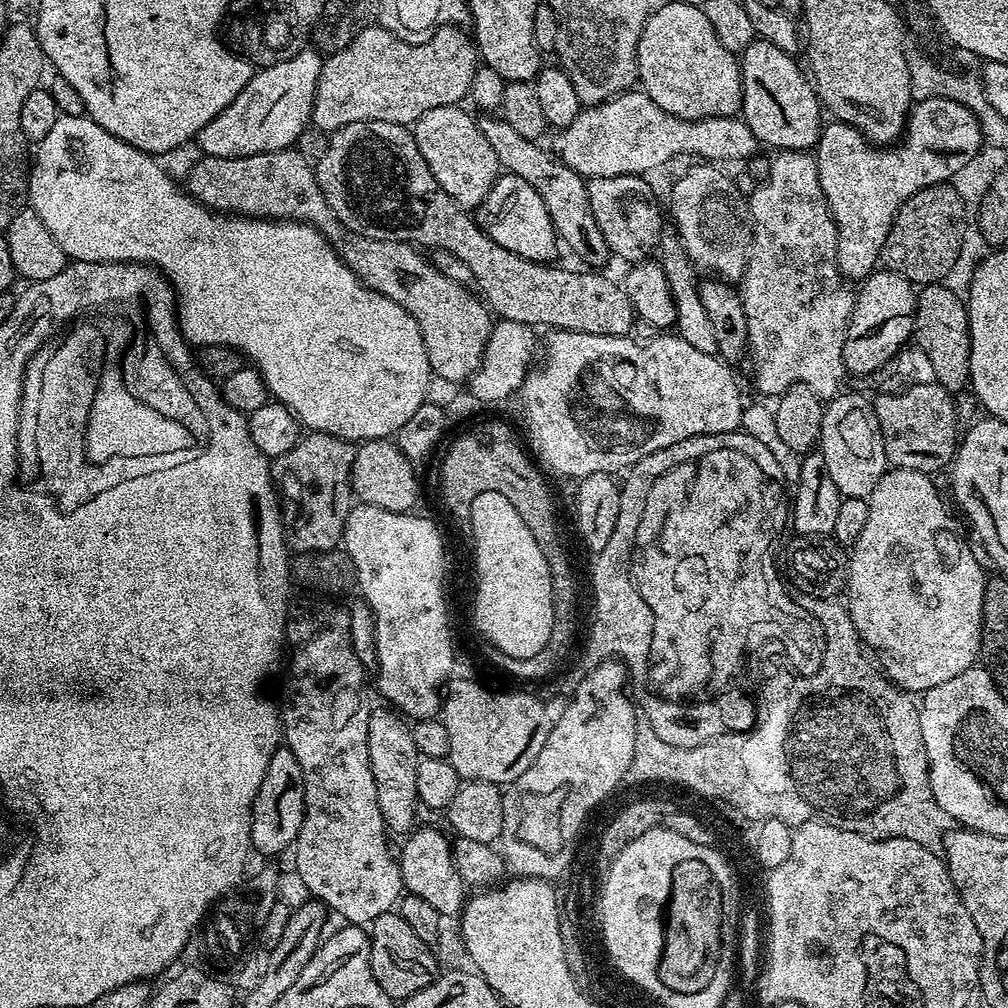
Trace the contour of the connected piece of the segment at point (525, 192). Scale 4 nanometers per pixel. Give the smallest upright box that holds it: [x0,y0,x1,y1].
[474,172,558,262]

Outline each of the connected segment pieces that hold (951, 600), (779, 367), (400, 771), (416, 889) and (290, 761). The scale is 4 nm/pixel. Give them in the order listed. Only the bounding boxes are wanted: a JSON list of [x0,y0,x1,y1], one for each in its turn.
[[846,467,986,694],[738,151,856,402],[367,707,420,835],[398,827,466,918],[250,746,304,858]]

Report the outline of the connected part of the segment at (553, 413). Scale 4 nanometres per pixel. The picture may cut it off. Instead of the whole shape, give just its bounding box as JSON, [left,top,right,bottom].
[518,330,746,478]

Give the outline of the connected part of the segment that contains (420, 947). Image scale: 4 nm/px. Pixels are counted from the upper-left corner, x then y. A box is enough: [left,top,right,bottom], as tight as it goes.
[370,910,438,1002]

